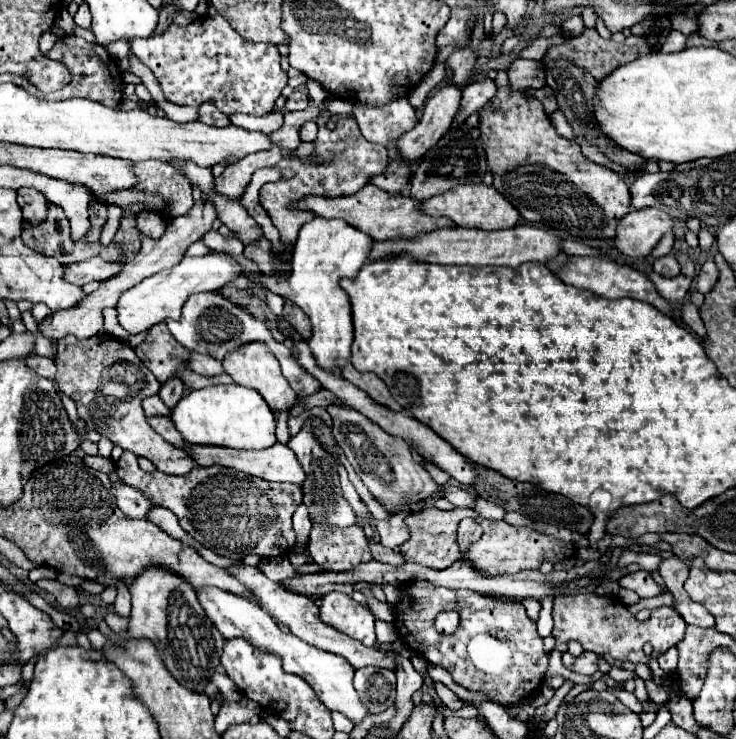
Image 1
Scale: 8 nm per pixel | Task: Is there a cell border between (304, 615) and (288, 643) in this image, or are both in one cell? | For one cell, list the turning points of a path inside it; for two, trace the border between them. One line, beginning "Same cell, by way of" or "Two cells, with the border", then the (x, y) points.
Two cells, with the border (291, 633), (304, 640), (307, 644), (315, 646), (315, 648), (342, 656), (347, 662), (351, 663), (354, 669)

